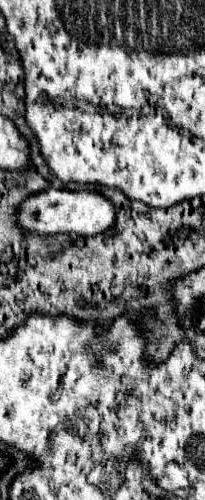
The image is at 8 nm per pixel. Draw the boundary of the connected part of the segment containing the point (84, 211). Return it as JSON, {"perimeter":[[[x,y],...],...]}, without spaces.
{"perimeter":[[[44,190],[40,194],[28,196],[20,208],[18,222],[24,230],[38,234],[78,234],[78,236],[96,236],[106,232],[116,224],[114,204],[100,192],[88,190]]]}

